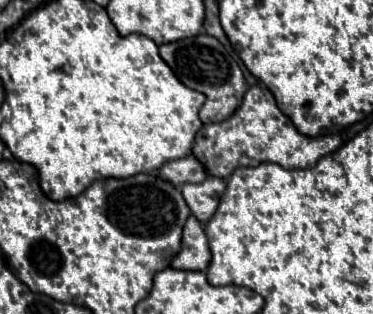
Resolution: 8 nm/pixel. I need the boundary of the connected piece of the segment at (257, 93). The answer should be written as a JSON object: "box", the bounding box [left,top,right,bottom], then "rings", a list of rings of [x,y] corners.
{"box":[192,84,342,178],"rings":[[[256,84],[250,86],[242,98],[240,108],[224,122],[204,124],[194,140],[192,156],[202,162],[208,176],[228,178],[232,170],[240,166],[258,166],[260,162],[274,162],[282,168],[312,168],[322,156],[332,154],[342,140],[334,134],[310,138],[300,134],[290,118],[286,118],[274,102],[268,88]]]}

